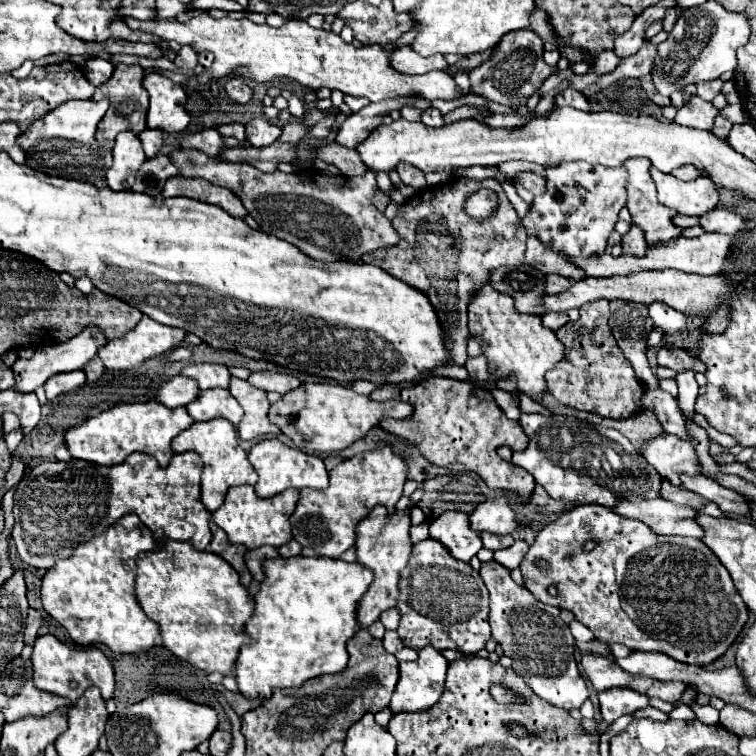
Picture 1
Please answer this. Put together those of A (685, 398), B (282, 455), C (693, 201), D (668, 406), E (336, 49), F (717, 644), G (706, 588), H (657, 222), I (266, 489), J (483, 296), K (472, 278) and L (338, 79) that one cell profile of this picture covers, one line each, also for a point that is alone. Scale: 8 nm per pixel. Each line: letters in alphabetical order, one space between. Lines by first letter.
A
B I
C
D
E L
F G
H
J
K

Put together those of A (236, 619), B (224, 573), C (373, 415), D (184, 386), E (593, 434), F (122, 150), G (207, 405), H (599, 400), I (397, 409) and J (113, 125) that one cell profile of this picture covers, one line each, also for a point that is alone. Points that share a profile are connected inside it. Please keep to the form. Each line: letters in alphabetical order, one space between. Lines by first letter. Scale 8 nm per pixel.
A B
C I
D
E
F
G
H
J

